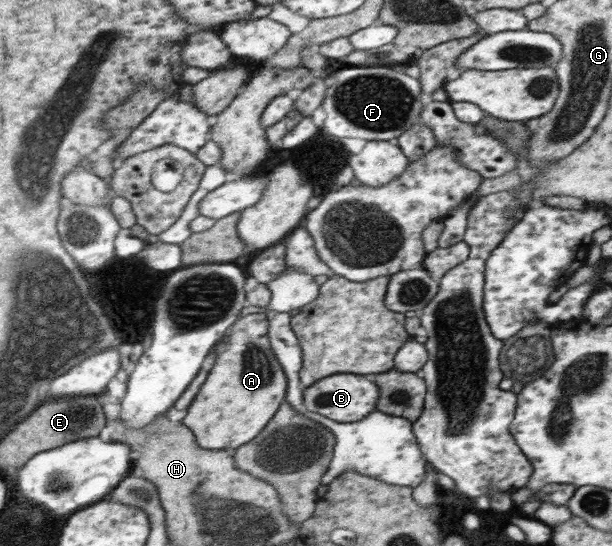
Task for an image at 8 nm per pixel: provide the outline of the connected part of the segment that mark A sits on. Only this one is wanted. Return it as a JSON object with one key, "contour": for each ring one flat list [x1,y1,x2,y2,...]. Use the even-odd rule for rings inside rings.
{"contour":[[251,313,238,318,227,337,226,346,216,349,216,360,182,420,190,426,195,443,206,450,234,451,248,444,272,418,288,384,269,345,267,314]]}

